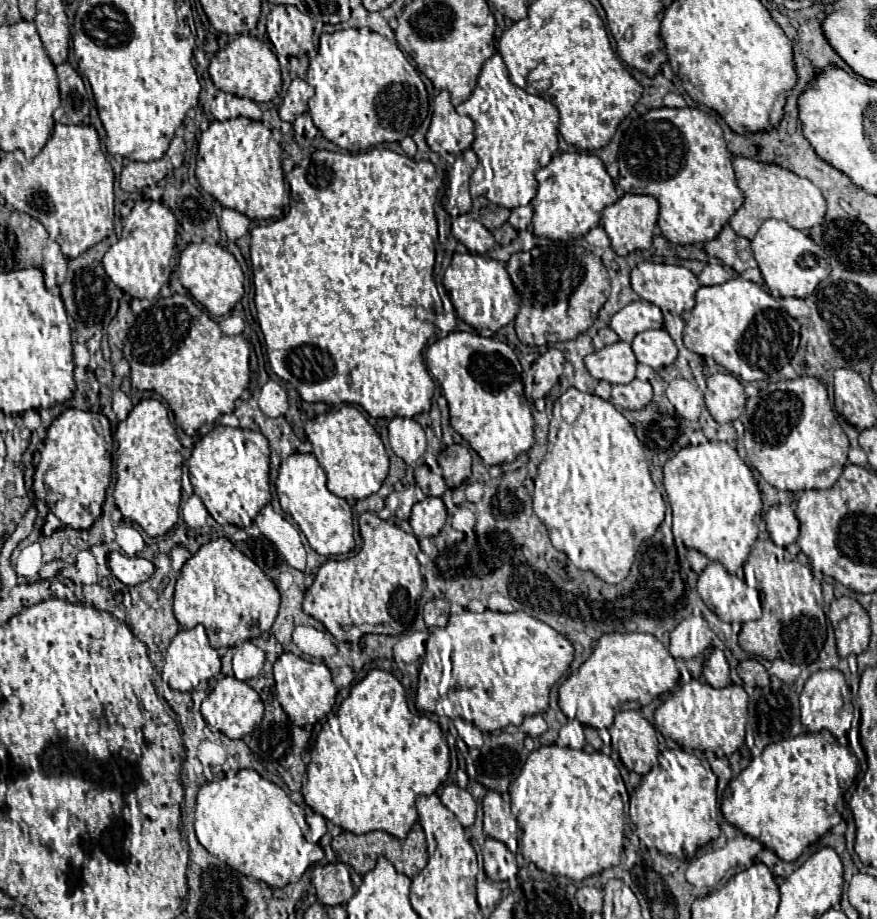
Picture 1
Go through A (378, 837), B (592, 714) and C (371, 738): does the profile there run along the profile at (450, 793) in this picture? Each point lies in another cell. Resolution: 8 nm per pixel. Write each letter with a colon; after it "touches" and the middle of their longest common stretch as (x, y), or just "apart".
A: apart
B: apart
C: touches (441, 786)

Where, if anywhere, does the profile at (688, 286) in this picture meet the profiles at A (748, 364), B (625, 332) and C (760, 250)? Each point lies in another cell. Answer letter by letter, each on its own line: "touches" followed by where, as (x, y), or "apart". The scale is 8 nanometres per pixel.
A: touches (695, 298)
B: touches (652, 303)
C: apart

